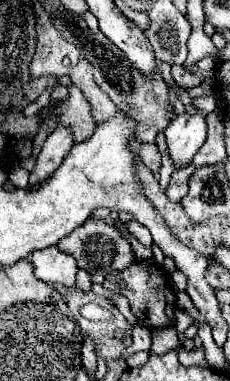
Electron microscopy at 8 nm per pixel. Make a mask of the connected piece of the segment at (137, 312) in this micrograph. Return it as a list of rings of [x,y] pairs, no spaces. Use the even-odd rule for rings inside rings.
[[[135,260],[125,270],[107,274],[103,288],[113,292],[113,294],[121,294],[129,300],[131,312],[137,318],[135,324],[141,324],[149,330],[167,330],[167,328],[175,326],[175,302],[177,300],[175,300],[173,282],[171,282],[169,272],[161,266],[157,266],[155,262]]]

